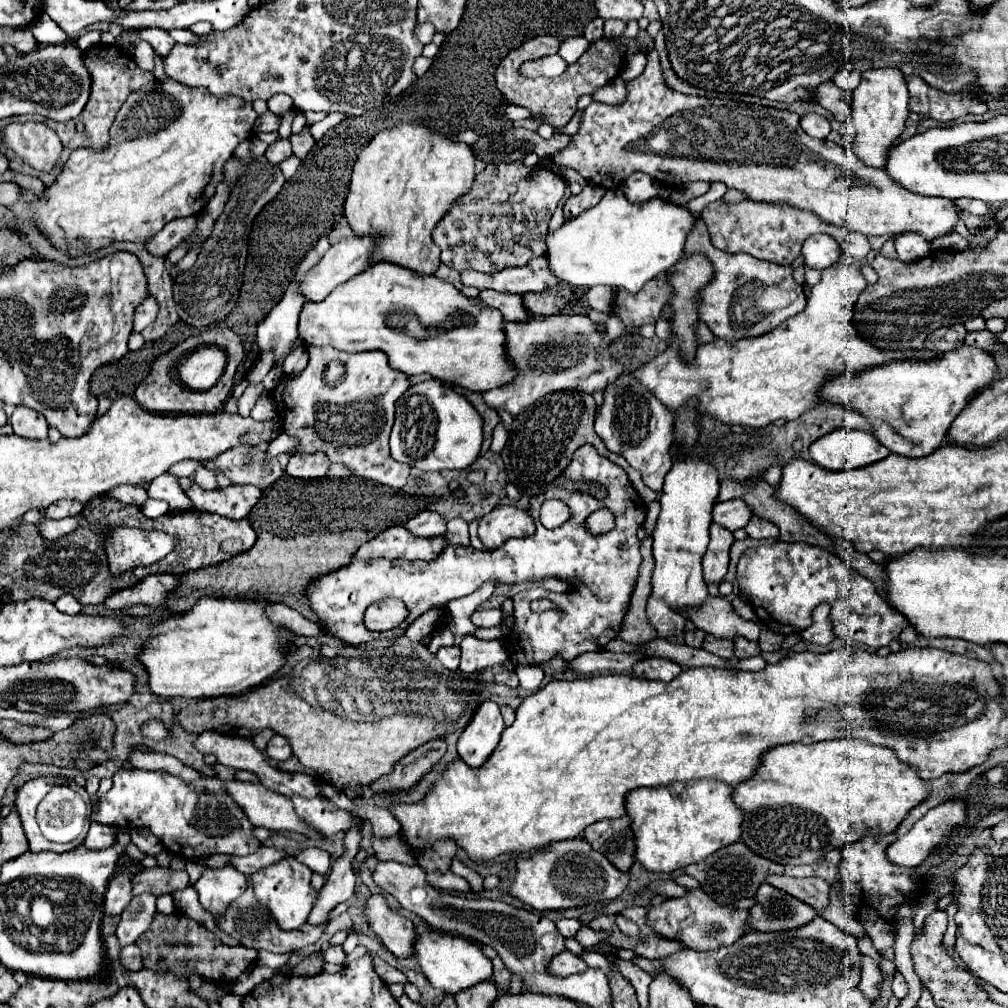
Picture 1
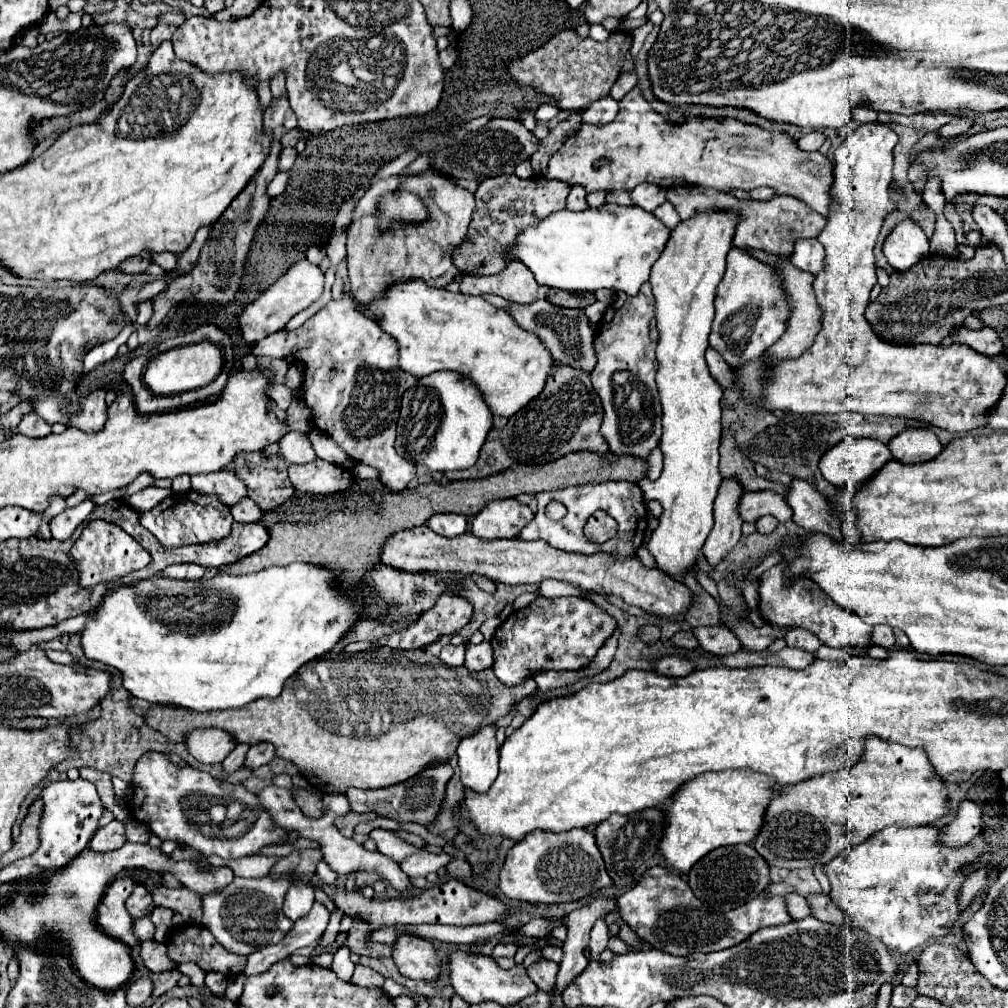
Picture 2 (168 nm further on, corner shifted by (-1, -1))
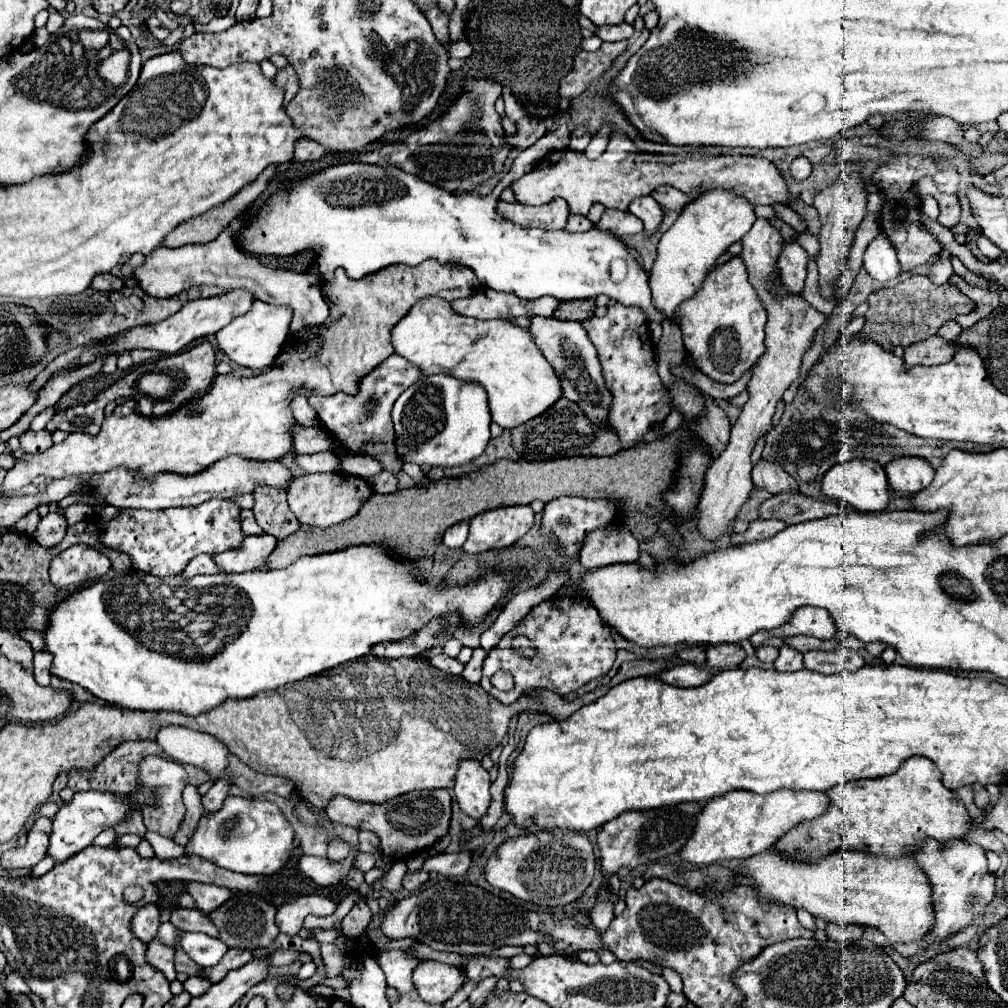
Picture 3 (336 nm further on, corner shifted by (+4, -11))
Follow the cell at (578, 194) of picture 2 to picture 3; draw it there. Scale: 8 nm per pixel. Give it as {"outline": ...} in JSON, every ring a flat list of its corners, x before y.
{"outline":[[570,214,568,216,568,224,566,228,570,232,586,232,592,228,592,222,586,218,586,216,580,216,580,214]]}

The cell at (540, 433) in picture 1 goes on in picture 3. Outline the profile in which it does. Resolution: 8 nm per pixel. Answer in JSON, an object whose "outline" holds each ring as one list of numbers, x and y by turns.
{"outline":[[558,398,548,412,542,412,540,416,528,420,522,426,516,426,510,430,512,436,512,448,520,454,524,460,552,460,552,458,564,458,564,456,612,456,620,450,616,436,608,428,596,428,580,412,578,404,572,404,568,398]]}

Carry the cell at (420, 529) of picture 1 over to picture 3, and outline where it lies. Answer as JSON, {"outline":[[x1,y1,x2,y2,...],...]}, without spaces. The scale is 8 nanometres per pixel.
{"outline":[[460,522,460,524,454,524,450,526,444,536,442,536,442,544,446,548,460,548,464,542,466,542,466,536,468,536,468,522]]}

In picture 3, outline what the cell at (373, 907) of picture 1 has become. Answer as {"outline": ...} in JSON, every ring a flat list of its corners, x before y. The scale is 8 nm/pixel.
{"outline":[[422,960,412,974,418,996,428,1004,442,1004,464,984,464,976,456,966,436,960]]}

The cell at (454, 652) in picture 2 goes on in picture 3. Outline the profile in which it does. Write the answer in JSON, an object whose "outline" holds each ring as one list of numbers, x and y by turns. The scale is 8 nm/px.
{"outline":[[438,654,438,656,434,656,434,658,430,660,430,664,432,664,434,668,446,672,446,674,452,674,452,676,462,674,462,668,464,668,456,658,450,658,450,656,446,656,446,654]]}

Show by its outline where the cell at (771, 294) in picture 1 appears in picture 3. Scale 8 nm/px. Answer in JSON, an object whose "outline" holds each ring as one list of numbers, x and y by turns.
{"outline":[[732,258,716,266,706,278,702,290,680,306,678,320,686,350,696,360,698,368,716,382,736,382,764,352,766,310,748,282,742,258]]}

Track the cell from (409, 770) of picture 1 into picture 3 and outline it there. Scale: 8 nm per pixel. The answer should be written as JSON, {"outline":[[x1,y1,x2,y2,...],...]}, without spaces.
{"outline":[[444,788,414,790,382,804,354,802,350,798,336,796,326,806,326,814,330,816,332,822,378,834,384,852,394,860,400,860,406,858,408,854,416,854,432,848,442,836,446,836,450,824,450,794]]}

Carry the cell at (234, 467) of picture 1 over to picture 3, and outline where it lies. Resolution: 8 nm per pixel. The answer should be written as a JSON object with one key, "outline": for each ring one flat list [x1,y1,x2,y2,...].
{"outline":[[256,484,254,496,254,516,258,526,266,532,280,538,290,536,300,528,300,522,292,514,292,510,286,504,286,492,284,488,268,488,266,484]]}

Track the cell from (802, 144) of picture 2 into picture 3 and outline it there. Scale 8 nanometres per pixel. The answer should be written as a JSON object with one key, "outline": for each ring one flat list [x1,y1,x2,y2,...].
{"outline":[[798,156,798,158,794,158,792,164,790,164,790,172,792,172,792,176,794,176,796,180,804,180,804,178,810,176,810,172,812,172,812,164,810,164,808,158]]}

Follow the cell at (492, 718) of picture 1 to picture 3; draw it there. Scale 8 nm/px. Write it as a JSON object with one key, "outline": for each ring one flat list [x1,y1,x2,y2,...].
{"outline":[[460,760,454,794,462,812,470,818,482,818,490,806,490,774,478,760]]}

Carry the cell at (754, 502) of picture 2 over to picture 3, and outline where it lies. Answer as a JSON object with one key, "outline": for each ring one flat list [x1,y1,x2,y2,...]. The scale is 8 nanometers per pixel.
{"outline":[[776,494,758,508,758,518,784,520,788,526,840,514,840,508,828,500,814,500,804,494]]}

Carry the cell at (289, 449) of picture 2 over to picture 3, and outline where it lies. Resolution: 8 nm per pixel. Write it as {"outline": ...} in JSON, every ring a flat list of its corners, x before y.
{"outline":[[334,452,296,454,294,460,296,460,296,464,298,464,306,474,340,471,340,460,336,458]]}

